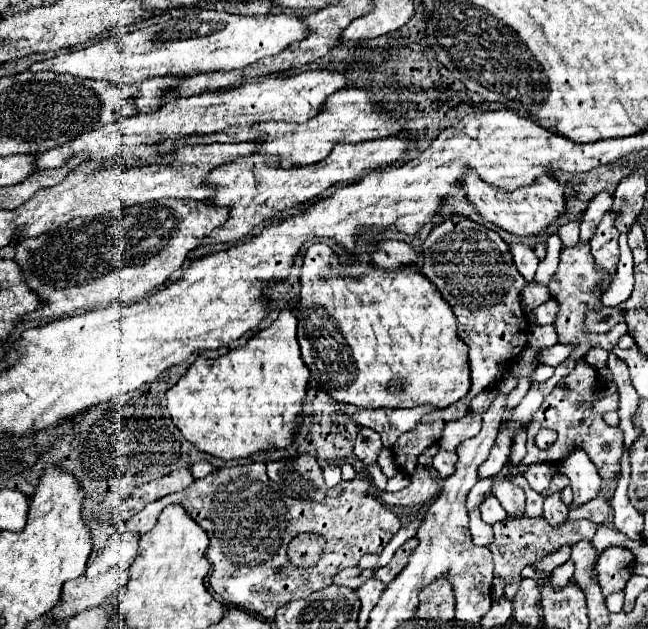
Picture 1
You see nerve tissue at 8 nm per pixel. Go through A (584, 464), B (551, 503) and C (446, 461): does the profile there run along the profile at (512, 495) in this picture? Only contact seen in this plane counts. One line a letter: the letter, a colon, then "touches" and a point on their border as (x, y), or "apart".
A: apart
B: apart
C: apart

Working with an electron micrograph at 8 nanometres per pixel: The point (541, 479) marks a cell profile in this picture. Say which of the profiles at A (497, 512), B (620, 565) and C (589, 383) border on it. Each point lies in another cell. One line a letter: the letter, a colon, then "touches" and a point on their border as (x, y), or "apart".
A: apart
B: apart
C: touches (541, 461)

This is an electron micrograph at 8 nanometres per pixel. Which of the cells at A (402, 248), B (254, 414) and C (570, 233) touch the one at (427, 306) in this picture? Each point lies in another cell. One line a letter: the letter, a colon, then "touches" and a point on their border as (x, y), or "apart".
A: touches (397, 267)
B: touches (299, 344)
C: apart

